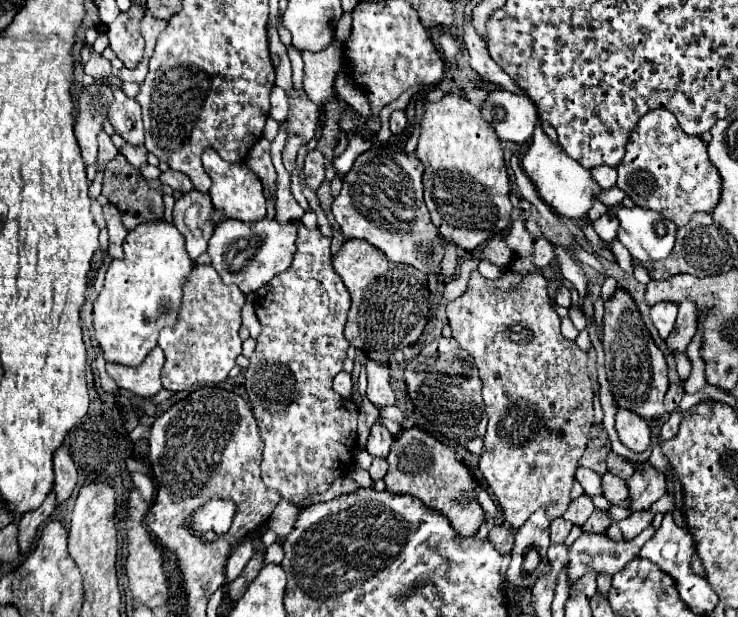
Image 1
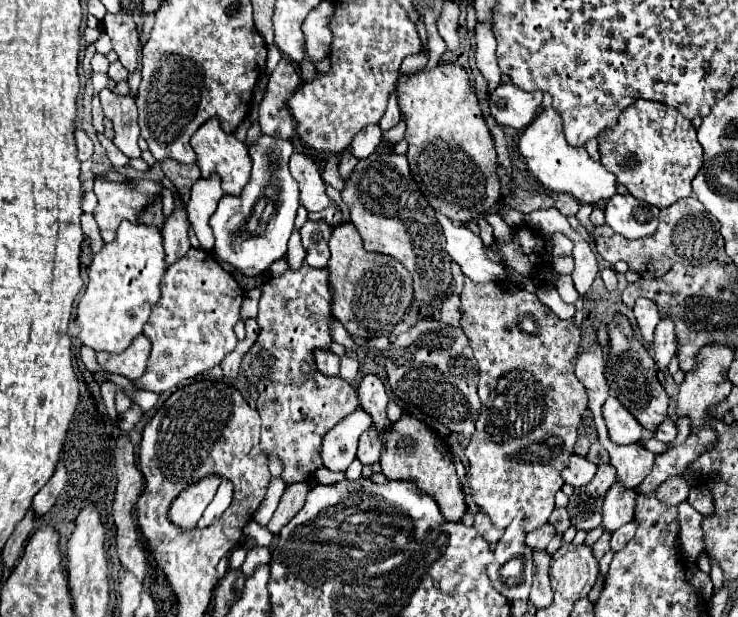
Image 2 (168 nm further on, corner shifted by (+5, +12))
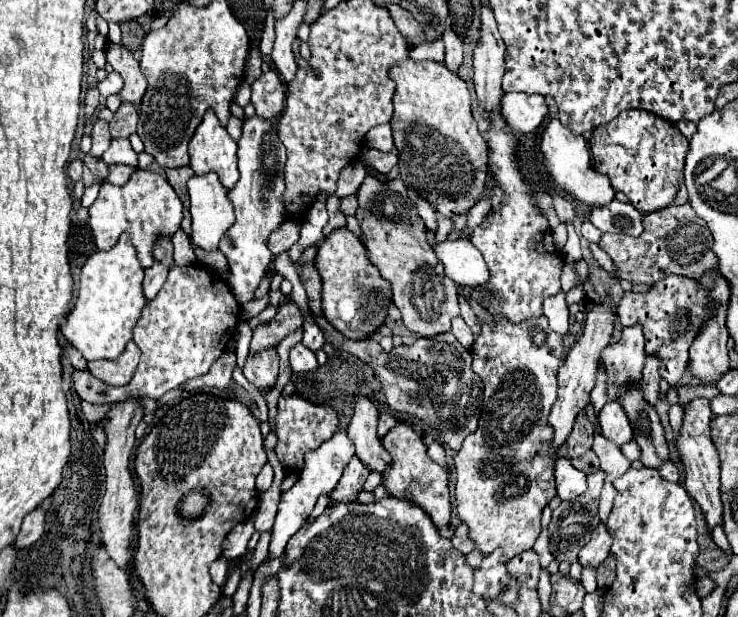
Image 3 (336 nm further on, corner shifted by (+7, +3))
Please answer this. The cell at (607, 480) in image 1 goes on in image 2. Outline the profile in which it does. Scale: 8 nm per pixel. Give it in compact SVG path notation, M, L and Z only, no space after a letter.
M599 464L595 478L589 484L573 490L565 508L569 510L571 526L575 526L575 530L589 532L601 524L601 506L605 492L613 482L615 468L611 464Z

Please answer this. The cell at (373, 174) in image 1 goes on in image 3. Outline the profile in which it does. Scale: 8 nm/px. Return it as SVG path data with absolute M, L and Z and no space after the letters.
M367 175L359 193L357 193L357 221L361 225L363 237L365 237L365 249L369 261L379 269L381 277L387 279L393 285L393 303L403 315L403 325L411 329L413 333L421 337L431 337L437 333L445 333L451 329L451 319L459 317L459 305L457 305L457 285L445 277L441 269L441 261L437 261L437 255L433 253L429 241L427 241L427 227L423 219L417 213L415 203L409 197L409 191L405 183L397 177L391 181L383 181L375 175Z

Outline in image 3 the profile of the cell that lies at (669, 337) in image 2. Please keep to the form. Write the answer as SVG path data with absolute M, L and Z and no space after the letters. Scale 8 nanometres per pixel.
M649 355L645 361L645 369L643 369L643 377L641 377L641 387L645 393L645 399L655 405L655 401L659 399L659 383L661 383L661 375L659 375L659 367L661 367L661 359L655 355Z

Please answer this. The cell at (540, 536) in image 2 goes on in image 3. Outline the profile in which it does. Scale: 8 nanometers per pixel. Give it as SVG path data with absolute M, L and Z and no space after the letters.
M533 549L519 553L511 561L507 561L507 569L521 581L523 587L537 587L541 567L539 567L539 555Z

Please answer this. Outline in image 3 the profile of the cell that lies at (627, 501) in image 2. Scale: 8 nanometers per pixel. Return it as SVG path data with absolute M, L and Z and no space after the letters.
M601 521L601 523L593 529L591 541L579 551L579 561L581 561L581 565L593 565L593 567L599 567L599 565L607 559L611 545L613 545L611 531L609 531L607 523Z

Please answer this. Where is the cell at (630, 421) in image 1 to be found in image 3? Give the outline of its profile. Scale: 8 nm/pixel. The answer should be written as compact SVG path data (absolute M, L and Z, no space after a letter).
M609 401L601 409L601 433L615 445L625 445L633 441L633 429L629 425L629 419L621 405L617 401Z

